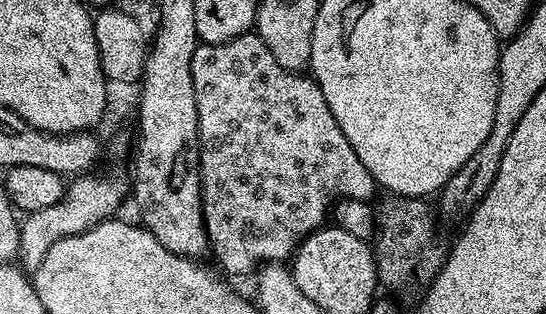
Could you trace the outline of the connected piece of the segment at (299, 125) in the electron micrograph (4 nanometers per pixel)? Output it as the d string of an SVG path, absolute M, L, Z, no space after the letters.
M256 32L240 34L237 38L226 42L198 44L195 56L191 56L191 84L195 84L195 108L199 116L201 141L201 211L205 221L205 231L209 237L209 250L217 257L216 265L226 275L249 273L252 275L264 263L285 262L292 259L303 239L326 225L334 205L342 198L369 200L372 199L373 193L378 193L379 187L371 172L367 172L363 160L355 156L351 140L343 136L343 128L339 128L335 116L331 116L331 108L327 108L327 100L323 100L319 84L314 82L308 73L283 68L283 64L279 64L279 60L271 56L271 48L263 44L263 40Z

